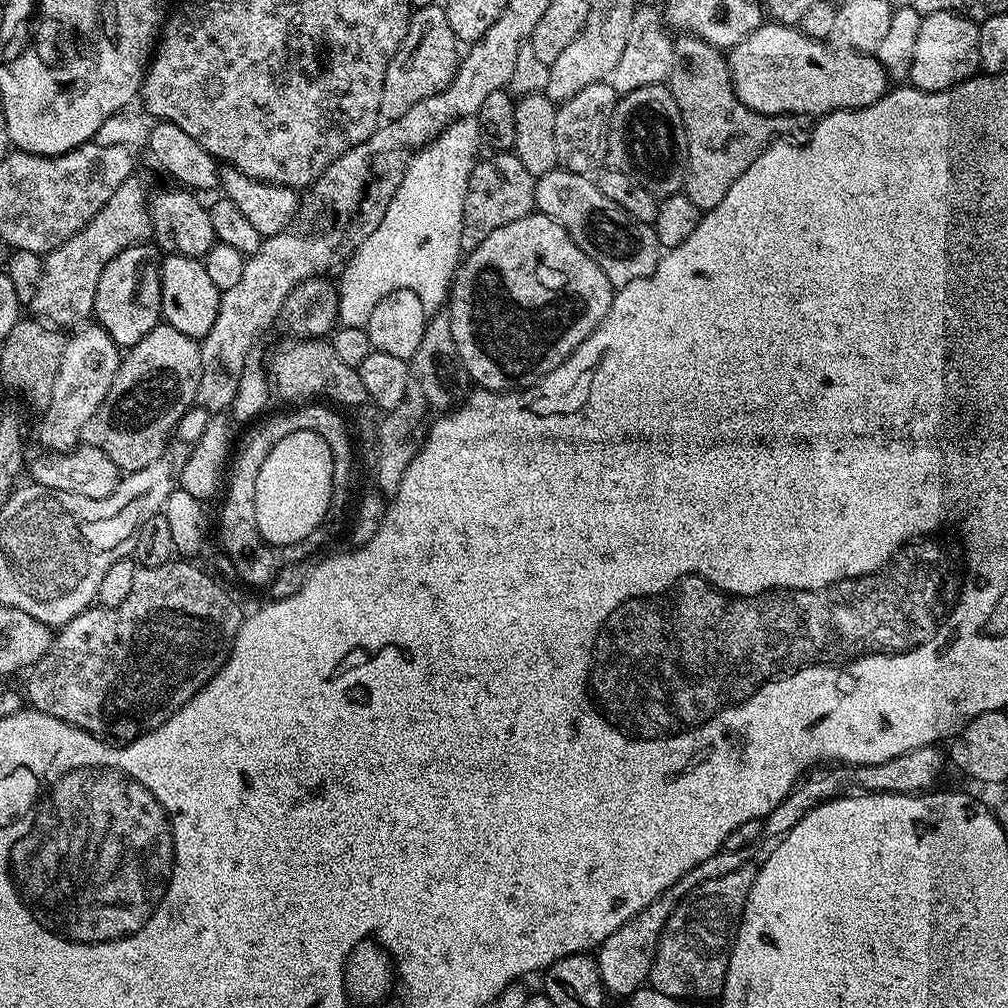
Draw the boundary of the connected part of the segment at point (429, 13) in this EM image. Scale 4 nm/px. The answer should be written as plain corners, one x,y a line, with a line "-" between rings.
429,2
424,8
416,8
408,18
408,33
386,66
386,78
382,82
381,117
385,121
397,120
406,114
406,110
410,110
410,106
418,106
422,98
445,92
460,68
461,59
461,45
454,30
450,30
443,7
439,3

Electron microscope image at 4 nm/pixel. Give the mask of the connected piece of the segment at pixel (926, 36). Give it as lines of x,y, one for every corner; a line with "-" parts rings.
930,12
924,16
922,30
918,30
918,43
914,45
914,62
910,66
908,80
911,87
923,92
941,92
947,88
958,86
964,80
971,80
981,71
980,55
978,54
978,38
980,24
969,20
958,12

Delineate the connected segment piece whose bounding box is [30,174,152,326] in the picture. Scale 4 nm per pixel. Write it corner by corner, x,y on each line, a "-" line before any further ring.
133,174
126,178
126,182
122,182
122,186
118,186
118,190
114,190
106,206
102,206
102,210
98,210
94,218
82,226
82,230
44,256
42,282
38,282
38,290
30,305
31,311
36,311
33,313
37,317
56,326
76,326
87,321
93,315
94,294
98,290
98,278
102,278
102,270
106,270
106,262
130,246
145,243
151,236
148,184
139,180
139,175

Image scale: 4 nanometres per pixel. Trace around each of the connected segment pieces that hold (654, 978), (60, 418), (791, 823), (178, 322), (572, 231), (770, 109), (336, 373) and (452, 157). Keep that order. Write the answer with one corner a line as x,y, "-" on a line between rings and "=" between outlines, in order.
749,862
738,866
738,870
730,870
730,874
722,874
722,878
702,882
674,909
656,943
656,956
648,975
651,987
675,1000
689,1002
715,1001
724,993
732,944
736,941
750,886
754,886
756,869
757,865
=
97,324
84,327
77,329
78,332
65,341
51,398
42,408
44,417
40,420
40,444
41,449
49,452
71,452
81,443
86,422
94,418
122,363
121,349
116,347
104,328
=
936,746
910,750
906,754
898,754
898,758
890,758
890,762
878,762
877,764
849,764
847,766
824,766
819,770
813,770
805,775
782,798
780,805
764,817
762,832
765,837
779,838
785,836
810,810
817,808
819,804
825,804
838,798
858,798
875,792
903,792
905,794
919,794
927,791
934,780
940,776
940,771
946,764
946,756
940,753
=
165,255
160,262
160,285
162,286
160,315
163,323
174,326
174,330
182,330
182,334
197,342
203,340
206,334
210,334
214,318
218,318
222,294
218,286
214,286
210,274
206,274
203,259
194,256
=
557,166
536,181
536,208
574,238
574,242
606,274
613,289
618,290
638,278
652,276
658,266
662,249
653,225
630,218
606,194
599,183
583,172
567,172
=
765,22
761,24
758,30
754,30
754,34
742,38
742,42
738,42
727,53
728,72
732,76
732,90
746,107
755,112
761,112
764,116
806,116
809,118
819,118
828,115
829,112
837,112
838,110
846,110
847,108
870,106
874,102
878,102
878,98
885,96
890,90
890,81
886,70
876,61
875,55
866,52
857,52
855,48
845,48
843,46
831,48
830,45
831,43
810,38
804,32
800,31
799,27
775,22
=
296,338
291,342
293,344
282,345
272,356
270,384
275,395
277,392
288,400
301,399
300,401
305,398
323,398
336,406
341,406
340,404
364,406
369,403
366,386
362,386
359,371
346,366
346,362
341,362
338,354
334,354
334,346
327,339
=
465,116
463,120
454,120
440,136
424,145
409,159
408,168
404,171
402,182
386,206
382,222
370,238
360,243
359,248
348,257
342,271
346,275
338,280
338,320
343,326
363,328
370,318
370,310
386,298
394,287
384,276
428,276
426,291
426,308
429,313
441,311
447,305
452,290
452,281
456,278
456,269
462,263
462,214
466,202
466,186
475,166
482,141
482,129
476,116

